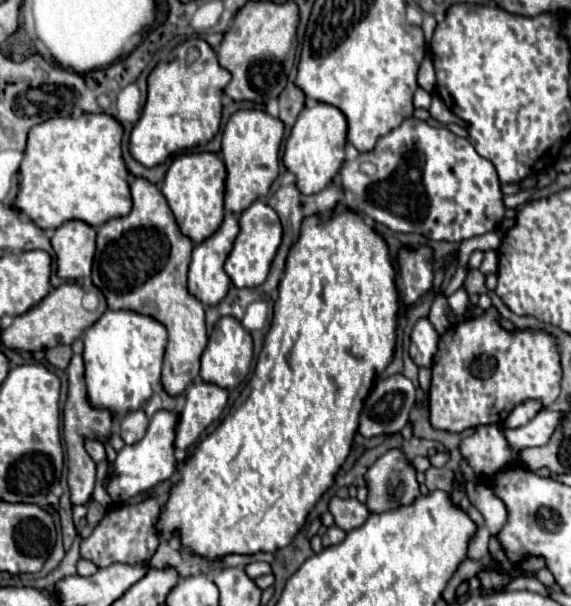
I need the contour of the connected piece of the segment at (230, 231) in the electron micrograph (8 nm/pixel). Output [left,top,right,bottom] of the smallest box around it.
[189,212,239,306]

